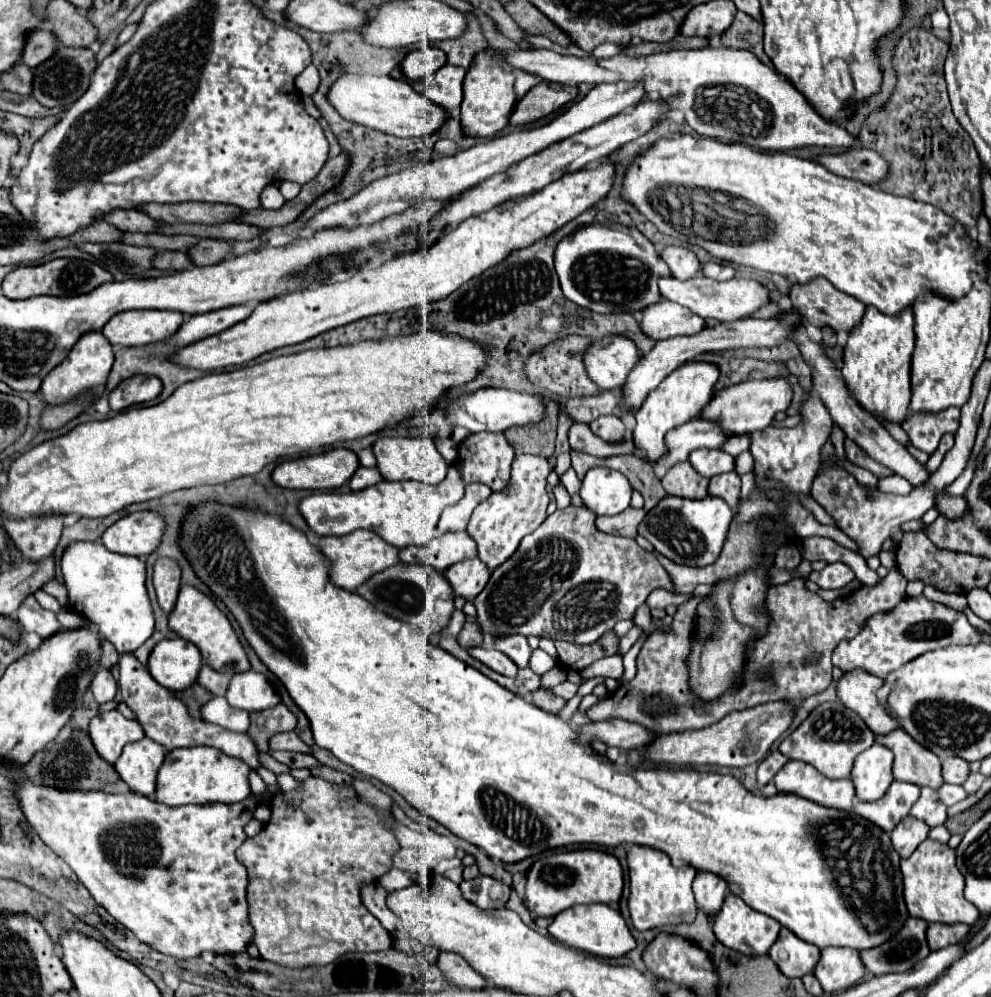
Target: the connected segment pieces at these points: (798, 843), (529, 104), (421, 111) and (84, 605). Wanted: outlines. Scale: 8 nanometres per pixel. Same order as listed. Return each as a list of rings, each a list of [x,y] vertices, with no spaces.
[[[206,503],[188,513],[180,545],[184,553],[188,555],[196,575],[226,603],[226,607],[238,619],[238,623],[242,625],[244,637],[248,639],[252,649],[258,653],[262,663],[284,683],[294,703],[308,715],[316,745],[328,749],[334,757],[354,767],[358,773],[366,777],[374,777],[382,781],[384,785],[392,787],[412,807],[420,809],[430,819],[448,827],[456,837],[466,839],[468,843],[482,849],[492,861],[518,863],[522,859],[528,859],[528,857],[534,857],[546,851],[548,847],[558,849],[558,847],[580,845],[580,843],[600,845],[600,847],[618,847],[626,843],[652,847],[652,849],[666,853],[674,867],[692,865],[696,871],[710,871],[722,877],[728,883],[728,889],[734,895],[738,895],[748,907],[776,919],[782,927],[790,929],[794,935],[798,935],[800,939],[820,949],[830,947],[830,945],[852,947],[858,951],[878,947],[884,941],[888,941],[894,933],[898,933],[904,921],[908,919],[908,909],[902,899],[904,885],[902,885],[902,873],[900,873],[900,855],[894,851],[890,843],[890,835],[878,829],[878,825],[854,813],[830,809],[814,801],[802,799],[798,795],[778,793],[774,797],[762,797],[758,793],[748,791],[732,775],[720,775],[714,771],[696,771],[696,769],[672,769],[672,767],[654,767],[654,765],[652,767],[650,765],[630,767],[628,763],[624,765],[612,763],[606,755],[600,755],[590,745],[582,743],[576,729],[570,723],[562,721],[558,715],[542,711],[540,707],[528,703],[526,699],[514,695],[512,691],[484,677],[480,671],[452,657],[444,649],[426,643],[431,635],[424,637],[416,627],[400,623],[372,609],[372,605],[360,595],[354,595],[352,591],[330,585],[330,575],[328,575],[330,561],[318,551],[318,547],[308,543],[302,531],[298,531],[296,527],[288,525],[286,521],[274,515],[260,515],[260,511],[256,509],[236,509],[236,507],[218,505],[218,503]]]
[[[542,81],[540,85],[532,87],[522,101],[514,107],[514,113],[510,115],[510,125],[526,125],[540,117],[546,117],[554,109],[560,109],[562,105],[574,101],[578,95],[576,85],[564,85],[564,83],[550,83]]]
[[[342,75],[332,85],[328,99],[344,119],[396,137],[428,137],[436,133],[450,117],[446,109],[434,105],[424,93],[418,93],[406,81],[392,77]]]
[[[72,543],[62,555],[68,605],[98,627],[118,653],[138,649],[154,633],[154,611],[146,591],[146,565],[138,557],[110,553],[102,543]]]

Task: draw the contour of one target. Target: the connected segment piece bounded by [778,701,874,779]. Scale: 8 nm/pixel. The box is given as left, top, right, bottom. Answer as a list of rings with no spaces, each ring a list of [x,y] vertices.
[[[834,701],[834,703],[818,705],[808,715],[808,719],[780,743],[778,749],[788,759],[798,759],[816,767],[828,779],[844,779],[850,777],[854,759],[862,751],[866,751],[872,743],[874,743],[874,733],[870,733],[870,729],[858,717],[858,713],[846,709],[846,705],[842,705],[840,701]]]

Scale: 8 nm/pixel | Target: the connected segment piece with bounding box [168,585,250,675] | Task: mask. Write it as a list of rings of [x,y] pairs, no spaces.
[[[188,585],[180,587],[180,595],[178,595],[178,601],[176,601],[176,607],[170,613],[168,625],[182,639],[192,641],[200,649],[204,661],[212,669],[216,669],[220,673],[228,673],[228,675],[236,675],[236,673],[242,673],[242,671],[250,669],[250,661],[248,661],[248,657],[244,653],[244,647],[242,647],[230,619],[200,589],[188,587]]]

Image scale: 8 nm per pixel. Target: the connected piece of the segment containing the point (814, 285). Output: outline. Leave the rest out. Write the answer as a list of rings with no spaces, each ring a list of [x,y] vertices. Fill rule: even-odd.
[[[816,277],[806,285],[794,285],[790,291],[790,299],[794,303],[794,309],[798,309],[798,313],[804,317],[806,323],[812,323],[820,329],[830,327],[836,333],[850,333],[856,325],[860,325],[866,311],[866,305],[858,303],[854,297],[846,293],[840,293],[830,285],[830,281],[824,281],[822,277]]]

